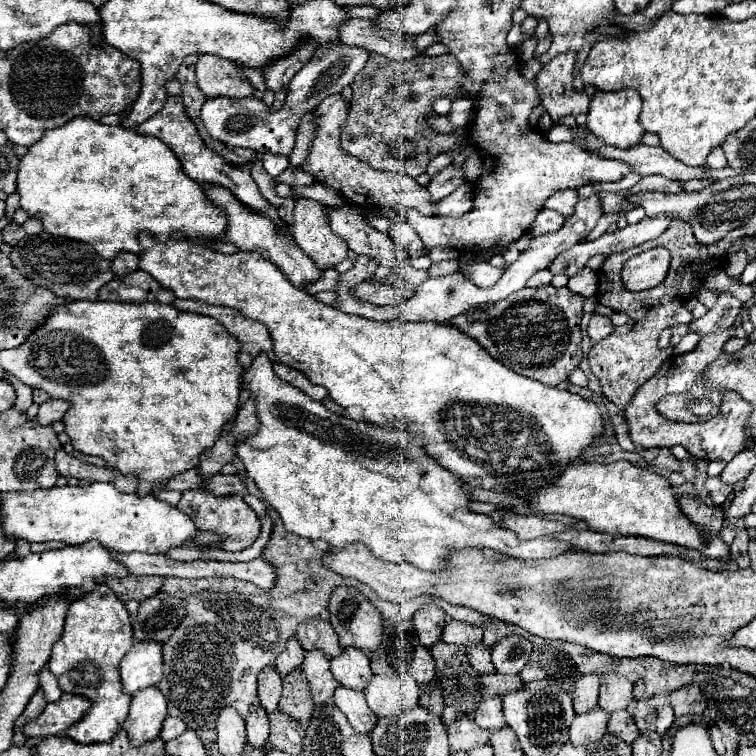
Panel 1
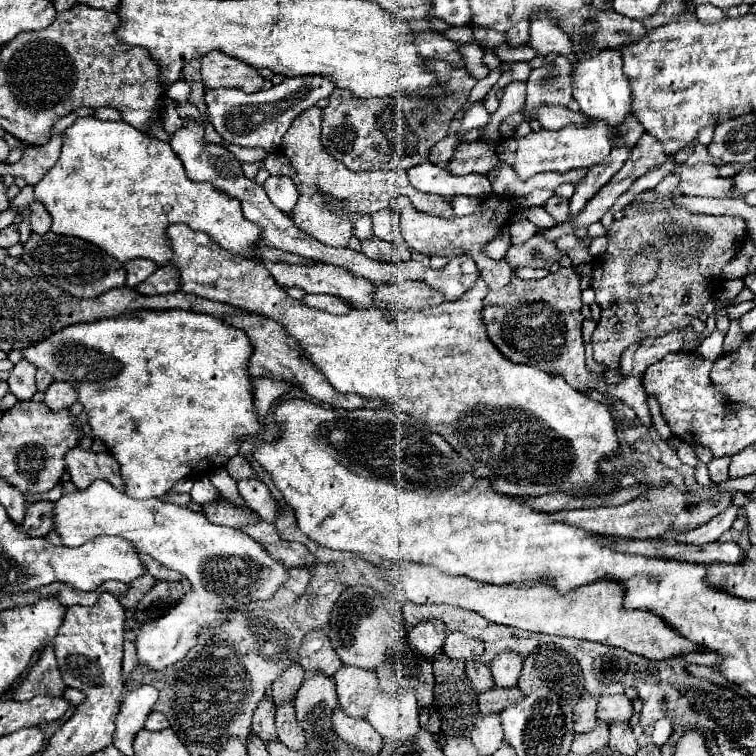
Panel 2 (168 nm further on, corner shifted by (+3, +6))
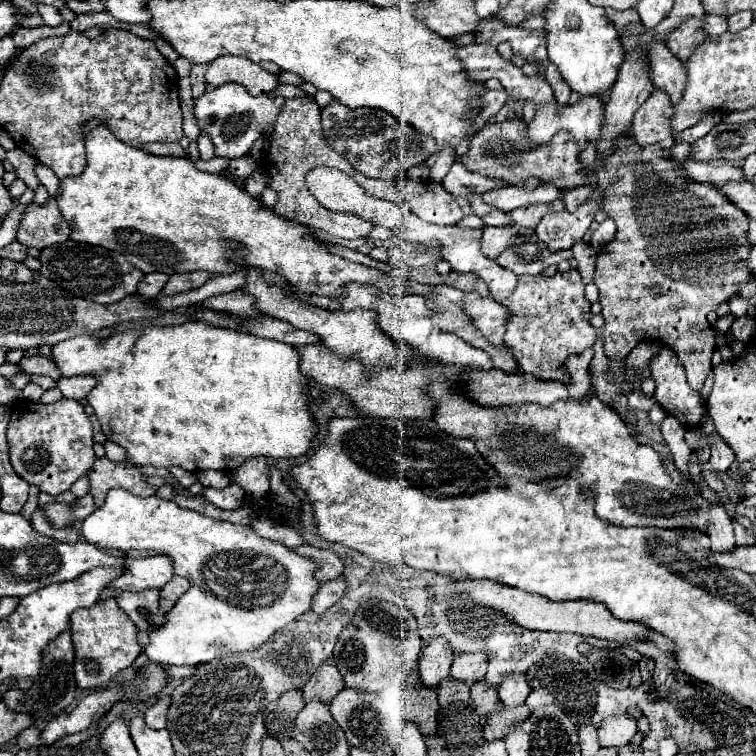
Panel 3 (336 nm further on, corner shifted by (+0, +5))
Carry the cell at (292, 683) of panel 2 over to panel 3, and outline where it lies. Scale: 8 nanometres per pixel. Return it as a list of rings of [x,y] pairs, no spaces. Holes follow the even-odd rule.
[[[292,689],[286,691],[282,697],[278,697],[272,703],[272,713],[266,719],[266,731],[276,737],[276,739],[286,739],[292,737],[292,729],[294,729],[294,719],[300,713],[300,709],[304,707],[304,697],[300,689]]]

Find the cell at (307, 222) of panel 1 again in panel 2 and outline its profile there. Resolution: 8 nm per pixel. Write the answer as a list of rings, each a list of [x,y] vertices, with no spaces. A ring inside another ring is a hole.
[[[317,106],[303,110],[293,120],[291,128],[285,132],[285,138],[281,140],[279,152],[285,158],[289,158],[291,166],[297,172],[293,182],[299,190],[299,198],[293,212],[291,212],[293,222],[297,224],[299,230],[309,234],[311,238],[317,238],[319,242],[325,242],[327,246],[335,246],[335,248],[347,246],[349,238],[353,236],[353,218],[373,214],[377,210],[385,210],[387,206],[389,206],[387,210],[389,210],[391,220],[393,220],[393,234],[397,236],[397,242],[393,242],[393,244],[399,244],[399,233],[401,232],[399,222],[401,222],[401,210],[405,206],[413,206],[413,208],[415,206],[419,210],[417,212],[425,212],[431,216],[453,218],[453,208],[451,208],[449,198],[415,190],[409,184],[405,170],[397,170],[397,172],[395,170],[351,172],[349,168],[345,168],[345,164],[337,162],[331,154],[327,154],[325,148],[321,146],[321,108],[317,108]],[[323,194],[341,202],[341,208],[347,212],[347,216],[337,216],[335,212],[331,212],[329,206],[324,202]],[[395,196],[399,197],[395,198]]]

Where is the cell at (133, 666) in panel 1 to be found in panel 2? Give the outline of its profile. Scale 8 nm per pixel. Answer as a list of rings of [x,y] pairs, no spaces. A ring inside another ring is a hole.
[[[105,480],[93,482],[87,490],[75,490],[73,494],[61,496],[61,500],[55,502],[55,532],[61,536],[65,546],[81,546],[89,540],[95,540],[97,536],[119,536],[143,552],[151,554],[157,562],[161,562],[167,568],[173,568],[181,572],[191,582],[191,592],[185,594],[179,604],[173,608],[173,612],[165,614],[159,620],[141,624],[137,632],[137,658],[141,664],[149,666],[151,670],[163,670],[167,666],[173,666],[185,654],[197,644],[197,636],[203,628],[217,628],[225,622],[225,614],[229,610],[237,610],[241,606],[247,606],[255,600],[271,600],[279,588],[289,580],[289,572],[285,564],[277,558],[273,558],[259,542],[255,542],[251,536],[247,536],[241,530],[217,526],[211,524],[203,512],[195,512],[177,504],[169,504],[157,498],[149,500],[133,500],[125,492],[117,490]]]

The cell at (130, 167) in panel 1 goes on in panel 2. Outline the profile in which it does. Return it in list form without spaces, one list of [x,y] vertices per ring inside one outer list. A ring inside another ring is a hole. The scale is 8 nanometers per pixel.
[[[91,116],[79,118],[69,126],[65,130],[61,156],[35,186],[35,198],[41,198],[53,218],[51,232],[93,242],[119,262],[147,258],[157,266],[165,266],[173,258],[171,242],[167,238],[167,226],[171,224],[187,224],[191,230],[209,232],[221,248],[227,248],[229,252],[237,250],[241,256],[253,260],[257,260],[255,248],[261,244],[261,226],[243,216],[237,198],[229,198],[207,182],[193,182],[167,142],[145,136],[123,122],[103,122]]]

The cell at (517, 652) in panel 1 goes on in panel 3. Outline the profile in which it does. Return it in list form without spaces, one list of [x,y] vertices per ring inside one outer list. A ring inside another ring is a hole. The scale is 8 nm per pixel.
[[[510,673],[510,675],[506,675],[506,677],[502,679],[500,687],[498,687],[498,693],[500,693],[500,701],[502,701],[504,705],[514,707],[514,705],[524,703],[524,699],[526,699],[528,693],[530,693],[530,687],[528,687],[528,683],[526,683],[524,673]]]

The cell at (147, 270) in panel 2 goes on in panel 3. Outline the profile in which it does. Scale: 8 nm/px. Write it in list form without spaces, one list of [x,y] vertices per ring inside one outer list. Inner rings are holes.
[[[146,273],[138,283],[138,293],[146,299],[154,299],[162,291],[166,279],[168,279],[168,275],[164,275],[164,273]]]

